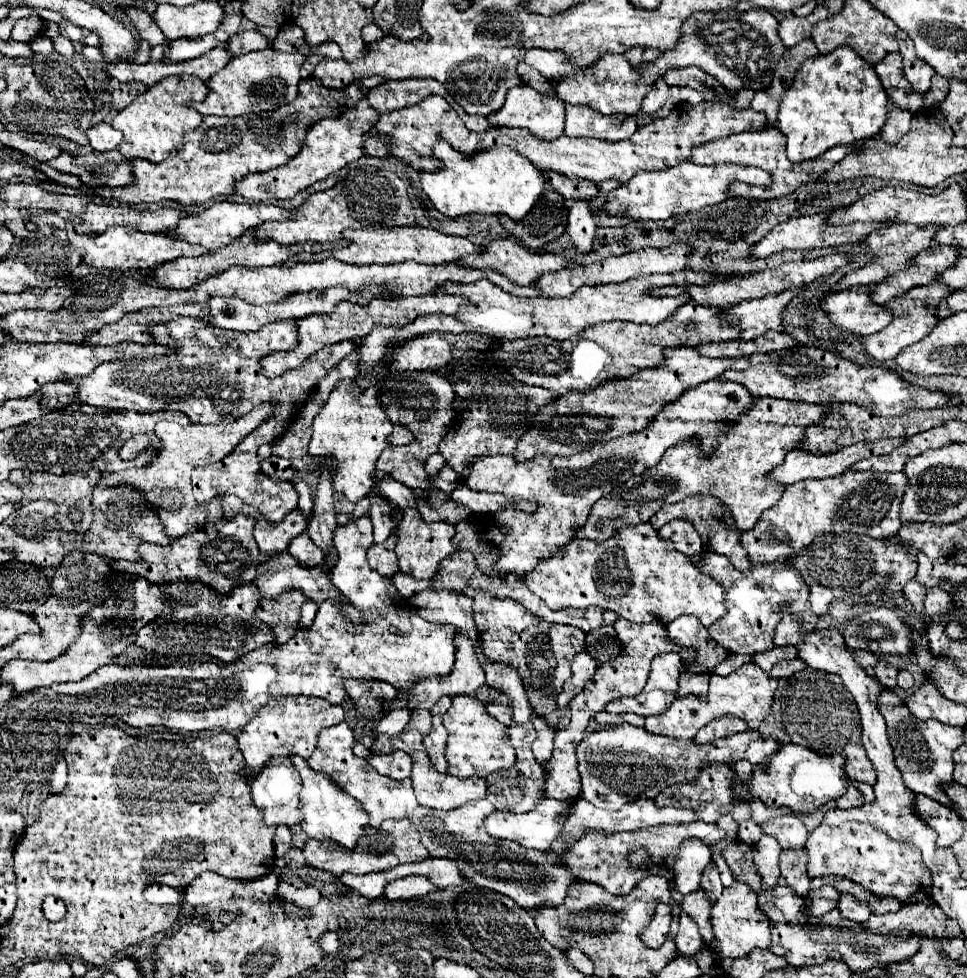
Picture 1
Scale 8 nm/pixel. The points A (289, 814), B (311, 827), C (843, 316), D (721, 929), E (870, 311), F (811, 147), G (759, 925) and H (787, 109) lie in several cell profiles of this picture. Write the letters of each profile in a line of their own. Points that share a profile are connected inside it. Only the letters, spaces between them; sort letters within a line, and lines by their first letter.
A
B
C E
D G
F H

